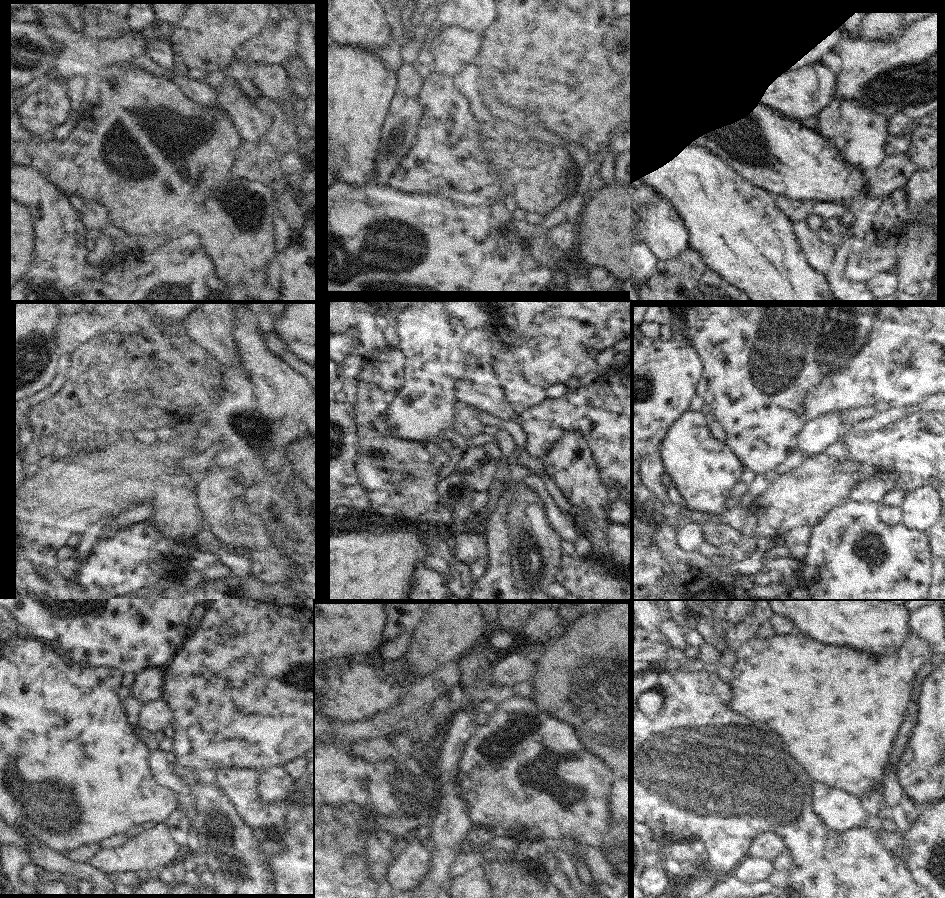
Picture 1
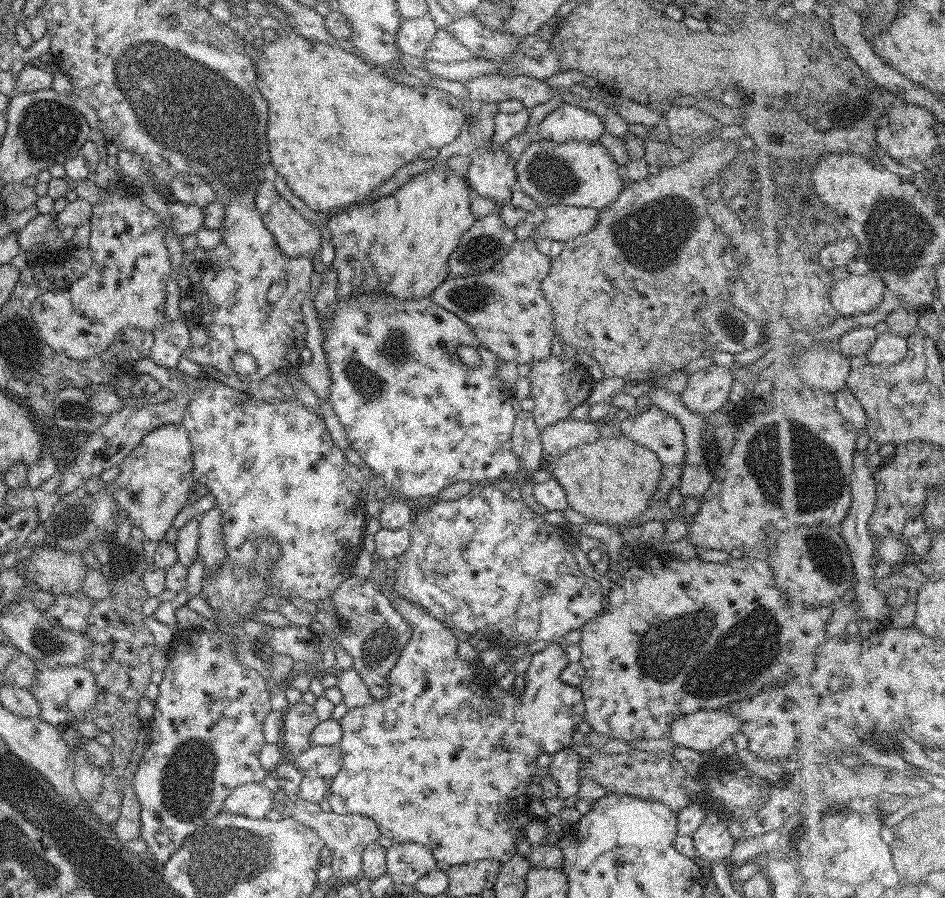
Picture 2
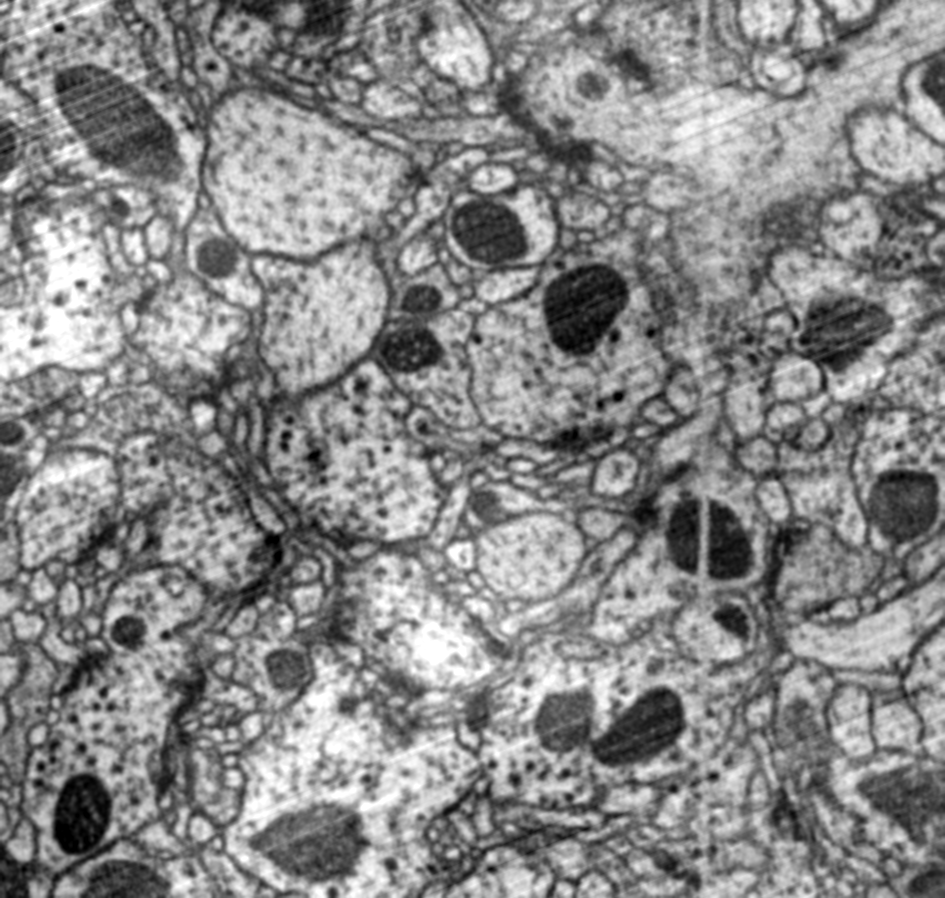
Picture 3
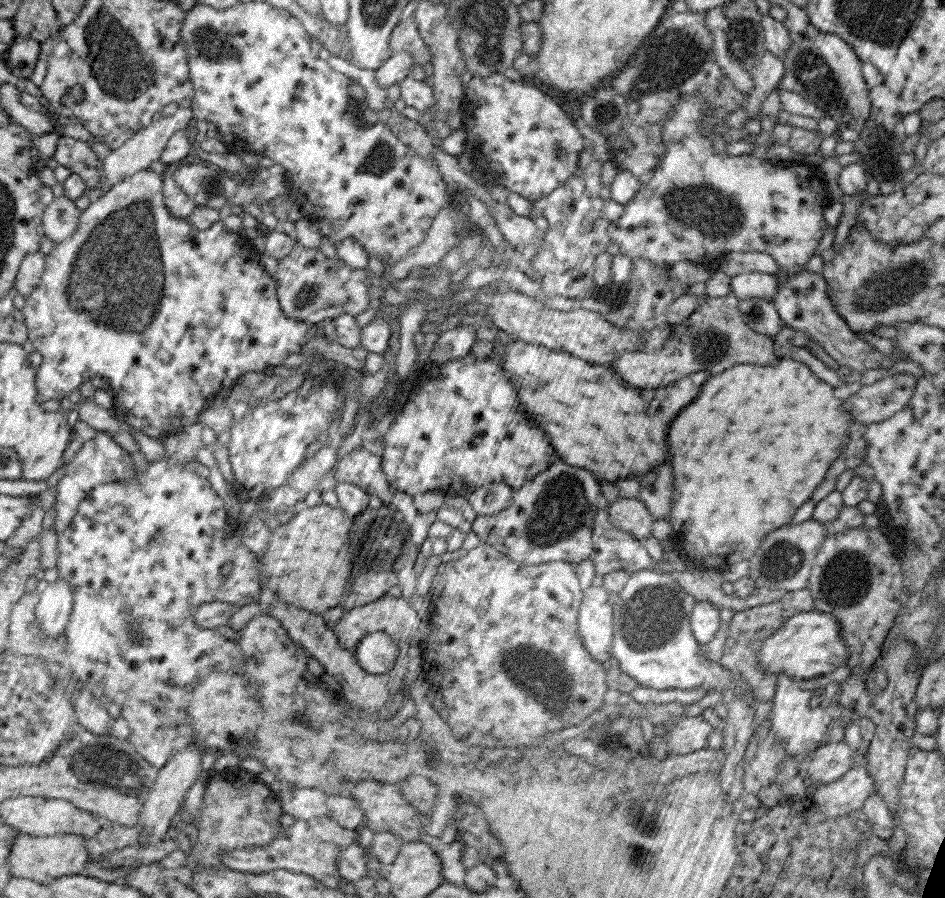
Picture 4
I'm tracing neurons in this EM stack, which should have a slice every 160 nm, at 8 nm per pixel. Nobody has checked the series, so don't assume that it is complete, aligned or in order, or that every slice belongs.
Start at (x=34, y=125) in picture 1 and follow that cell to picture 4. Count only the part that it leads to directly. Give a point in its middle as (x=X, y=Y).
(x=377, y=652)

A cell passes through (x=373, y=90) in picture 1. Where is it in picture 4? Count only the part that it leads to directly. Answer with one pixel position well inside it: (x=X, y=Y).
(x=596, y=422)

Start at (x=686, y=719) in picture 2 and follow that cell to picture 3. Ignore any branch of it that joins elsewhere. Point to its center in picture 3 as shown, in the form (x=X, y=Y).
(x=627, y=799)

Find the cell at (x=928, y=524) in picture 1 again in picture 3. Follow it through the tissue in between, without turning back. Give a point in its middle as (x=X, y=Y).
(x=594, y=894)

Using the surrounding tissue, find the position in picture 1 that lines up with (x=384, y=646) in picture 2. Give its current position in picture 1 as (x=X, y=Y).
(x=212, y=808)

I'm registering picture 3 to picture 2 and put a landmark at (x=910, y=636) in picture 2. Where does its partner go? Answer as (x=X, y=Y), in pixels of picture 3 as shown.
(x=814, y=720)

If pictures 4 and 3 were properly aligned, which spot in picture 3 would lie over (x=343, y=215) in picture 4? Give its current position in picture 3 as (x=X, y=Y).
(x=197, y=647)

